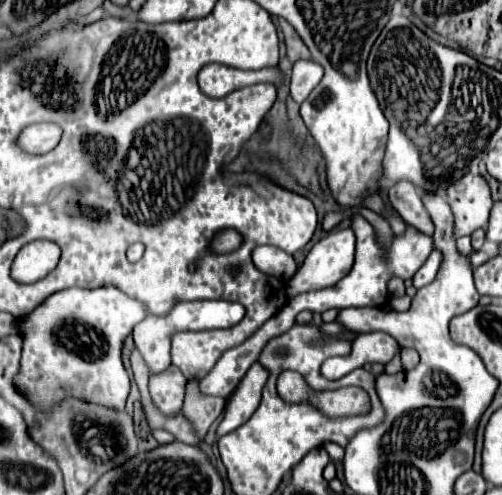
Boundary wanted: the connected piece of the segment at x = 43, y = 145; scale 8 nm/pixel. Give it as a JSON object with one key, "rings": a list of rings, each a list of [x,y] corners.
{"rings":[[[54,123],[30,125],[20,134],[18,144],[28,153],[46,153],[46,151],[52,151],[58,145],[60,137],[62,137],[62,129]]]}

